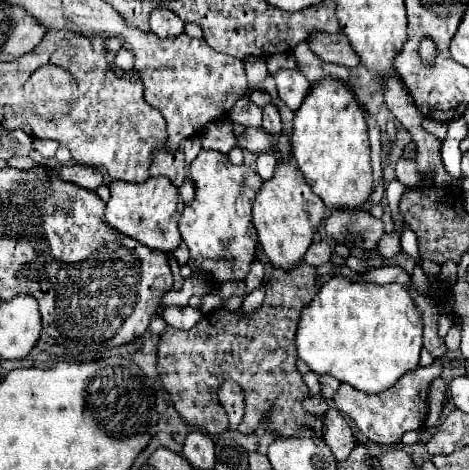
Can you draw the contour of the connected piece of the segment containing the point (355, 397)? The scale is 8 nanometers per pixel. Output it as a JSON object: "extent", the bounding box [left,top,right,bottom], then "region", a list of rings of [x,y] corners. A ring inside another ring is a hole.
{"extent":[333,358,443,446],"region":[[[437,358],[437,362],[433,362],[431,366],[423,368],[415,368],[413,372],[407,372],[405,376],[401,376],[401,380],[397,380],[397,384],[393,384],[393,388],[381,392],[381,394],[365,394],[355,390],[353,386],[341,384],[337,394],[333,396],[333,402],[337,406],[337,410],[345,416],[349,416],[355,426],[371,440],[377,444],[385,444],[385,446],[395,446],[401,442],[401,436],[407,430],[419,430],[425,424],[429,406],[427,406],[427,392],[429,392],[429,384],[433,378],[441,376],[441,368],[443,368],[443,360]]]}

